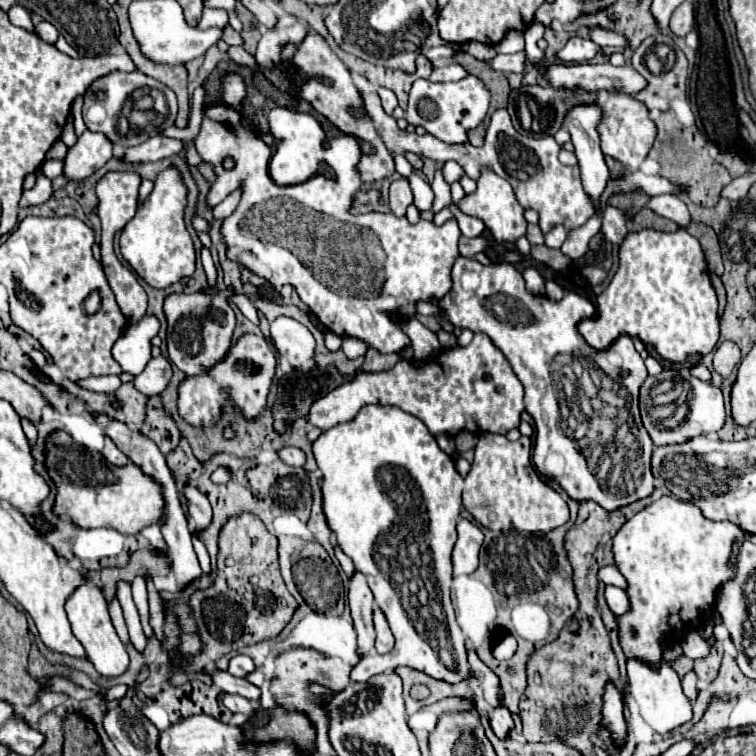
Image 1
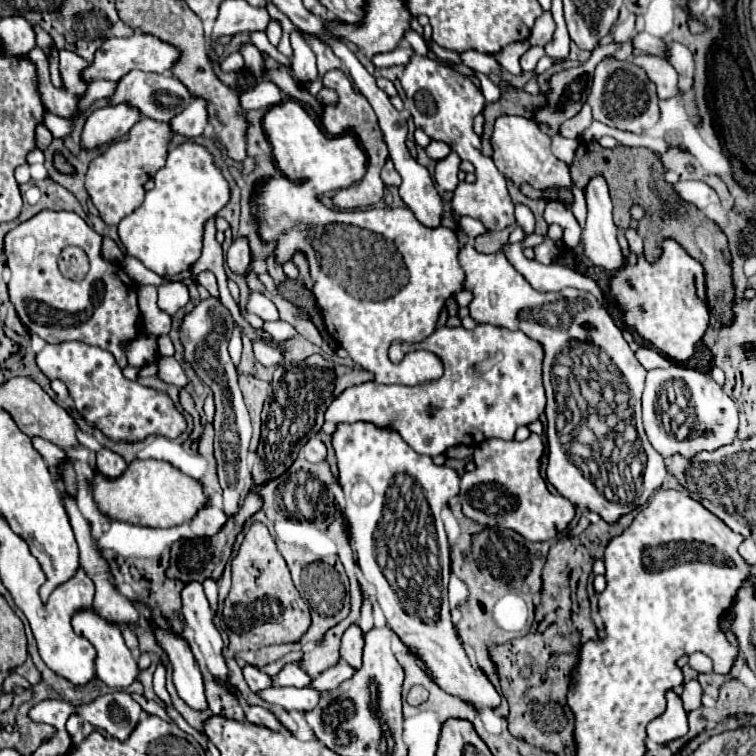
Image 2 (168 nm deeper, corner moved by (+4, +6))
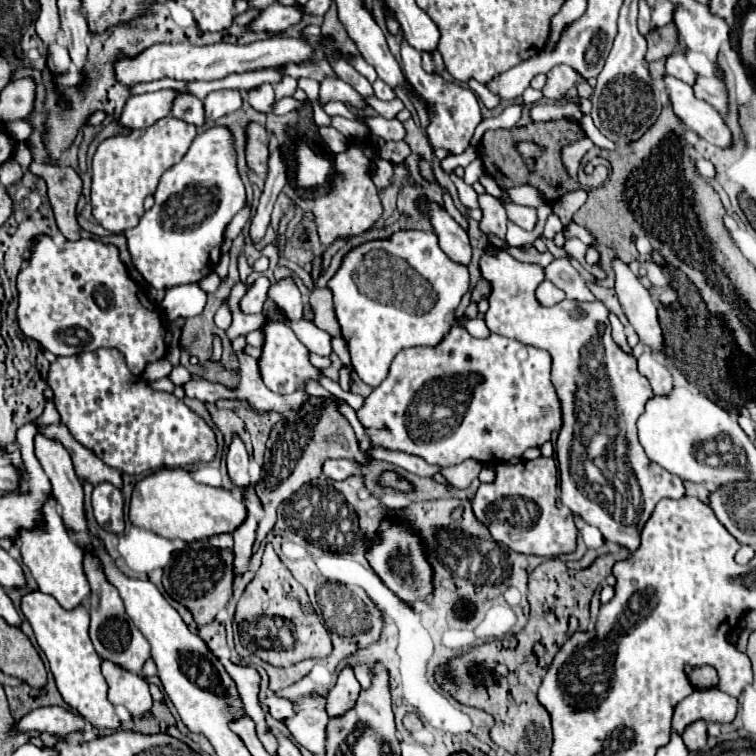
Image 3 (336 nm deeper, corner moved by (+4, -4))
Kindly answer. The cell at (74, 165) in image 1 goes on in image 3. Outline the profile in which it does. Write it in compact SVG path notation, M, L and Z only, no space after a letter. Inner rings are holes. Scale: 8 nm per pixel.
M158 90L158 92L132 96L122 110L120 124L128 128L152 126L156 120L170 114L172 102L178 94L180 94L178 90Z

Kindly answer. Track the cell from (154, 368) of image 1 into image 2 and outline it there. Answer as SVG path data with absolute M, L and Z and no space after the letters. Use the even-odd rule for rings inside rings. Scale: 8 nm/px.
M160 356L158 358L158 378L162 380L162 382L168 382L168 384L174 384L174 386L178 386L178 388L182 388L182 386L186 386L186 374L184 374L184 370L182 370L182 366L174 360L174 358L164 358L164 356Z

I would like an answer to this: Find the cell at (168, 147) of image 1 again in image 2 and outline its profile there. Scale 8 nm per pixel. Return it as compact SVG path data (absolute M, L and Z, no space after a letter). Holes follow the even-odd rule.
M194 98L188 108L184 108L178 116L170 120L170 128L174 134L184 138L198 138L206 128L206 104L202 98Z

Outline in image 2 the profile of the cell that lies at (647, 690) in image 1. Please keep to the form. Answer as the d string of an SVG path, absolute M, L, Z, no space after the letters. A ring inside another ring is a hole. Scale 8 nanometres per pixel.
M674 690L666 692L666 710L648 724L648 738L666 744L688 732L688 718L680 696Z

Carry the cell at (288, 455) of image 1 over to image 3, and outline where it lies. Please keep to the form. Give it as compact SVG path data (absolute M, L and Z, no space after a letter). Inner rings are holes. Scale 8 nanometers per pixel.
M326 460L322 470L332 480L346 480L350 476L358 476L360 474L356 462L352 462L352 460Z

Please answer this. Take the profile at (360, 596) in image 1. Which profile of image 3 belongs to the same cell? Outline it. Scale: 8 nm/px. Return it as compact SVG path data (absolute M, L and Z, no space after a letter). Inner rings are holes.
M344 668L338 674L338 682L336 682L334 690L330 690L330 694L326 698L326 714L330 718L344 716L348 710L352 710L356 706L358 694L360 694L360 684L358 684L354 672L350 668Z

